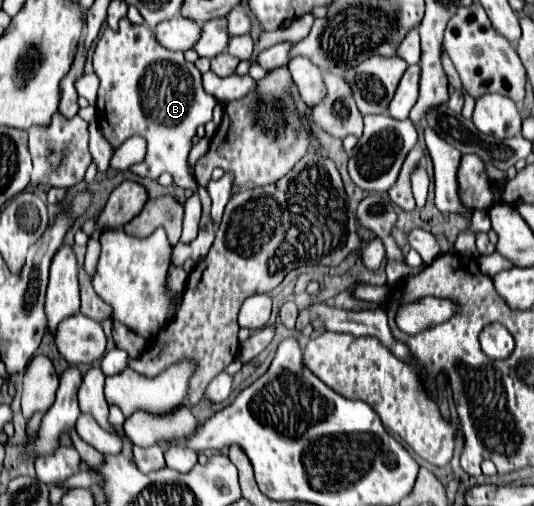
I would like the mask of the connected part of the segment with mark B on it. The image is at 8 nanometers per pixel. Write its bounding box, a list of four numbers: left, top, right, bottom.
[94,17,218,245]

